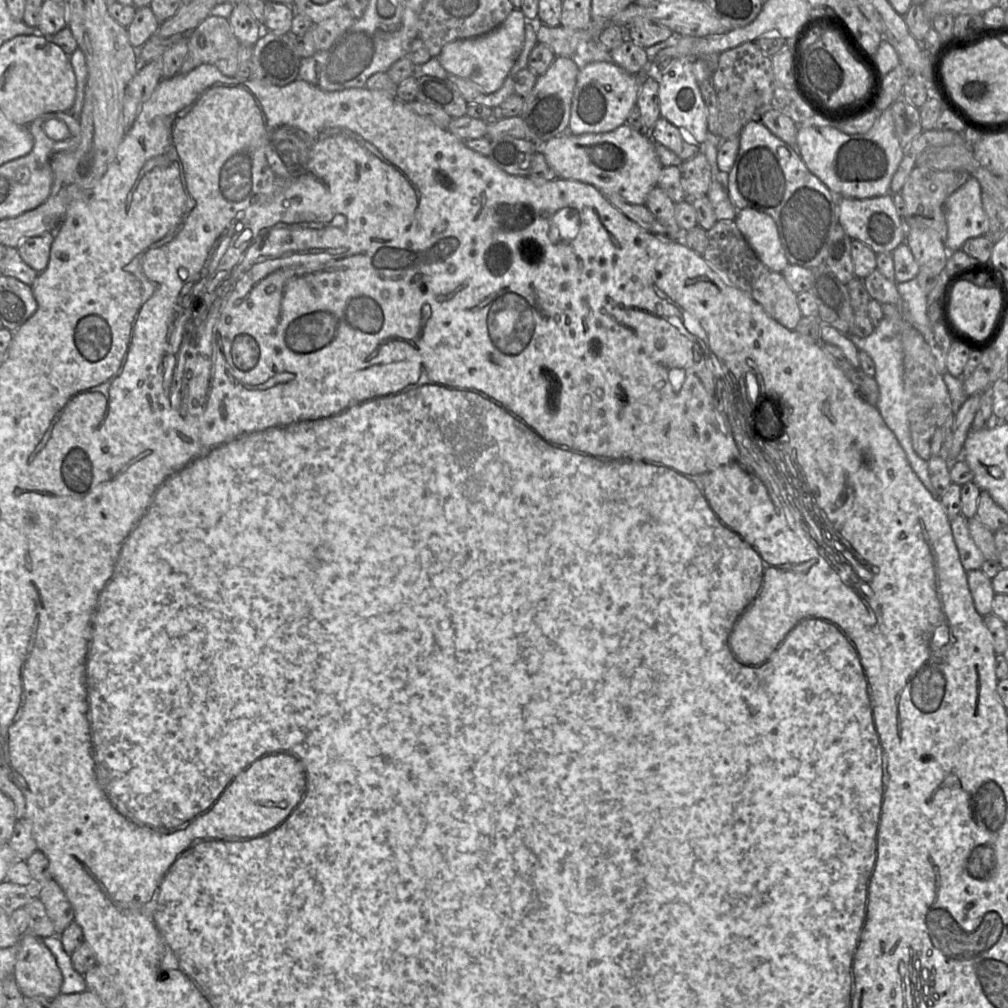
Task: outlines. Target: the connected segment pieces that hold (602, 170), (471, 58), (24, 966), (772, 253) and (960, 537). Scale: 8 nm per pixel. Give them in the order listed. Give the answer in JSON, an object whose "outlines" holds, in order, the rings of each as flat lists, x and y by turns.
{"outlines":[[[628,124,604,133,561,134,548,140,543,146,537,146,537,151,543,152,557,178,588,183,603,195,615,195,619,199,635,205,645,205,649,193,658,186,663,169,655,149,655,142,642,130,636,130]],[[513,9,495,30,479,37,447,43,437,58,449,74,470,80,482,91,493,93,501,88,523,49,526,21,520,9]],[[32,933,23,935,19,944,20,951,17,955,13,976,20,992,24,998,43,996,53,1000,60,994,63,983,62,972,57,965,55,956,44,944,43,939]],[[747,208,738,211,734,222,767,268,777,273,787,268,789,262,772,217]],[[958,515,950,519,950,525,963,568,966,571,980,569,986,559,969,533,968,518]]]}

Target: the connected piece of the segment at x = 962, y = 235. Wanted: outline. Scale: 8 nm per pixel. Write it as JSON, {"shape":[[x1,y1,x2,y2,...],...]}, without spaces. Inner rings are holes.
{"shape":[[974,177,969,179,944,204,947,224,945,246,948,252,961,250,969,238,983,236,988,230,988,218,982,205,982,188]]}

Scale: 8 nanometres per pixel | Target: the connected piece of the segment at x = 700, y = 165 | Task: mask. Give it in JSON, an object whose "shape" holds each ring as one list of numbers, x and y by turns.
{"shape":[[700,151,692,159,683,161,681,184,687,199,707,195,713,175,706,156]]}

